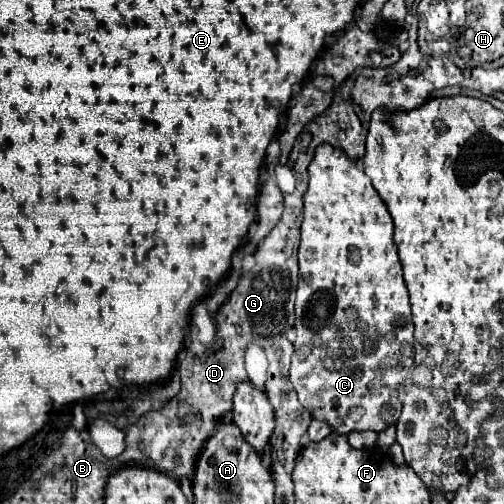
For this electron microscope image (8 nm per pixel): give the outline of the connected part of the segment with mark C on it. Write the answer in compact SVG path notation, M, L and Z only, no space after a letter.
M327 143L317 147L309 165L309 189L303 201L299 287L295 299L297 337L293 343L291 383L301 405L313 419L327 423L333 431L341 435L353 431L379 433L399 419L415 355L415 327L397 245L393 241L393 221L361 165Z

